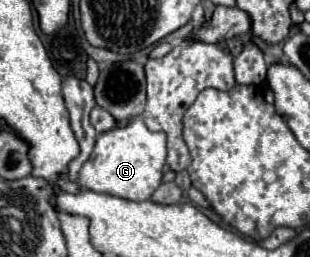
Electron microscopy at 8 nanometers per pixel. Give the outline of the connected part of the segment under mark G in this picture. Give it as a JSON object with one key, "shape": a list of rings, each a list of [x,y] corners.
{"shape":[[[140,117],[130,119],[124,127],[100,133],[90,159],[82,165],[78,183],[96,193],[108,193],[130,201],[146,201],[162,183],[162,167],[166,163],[166,135],[150,131]]]}

